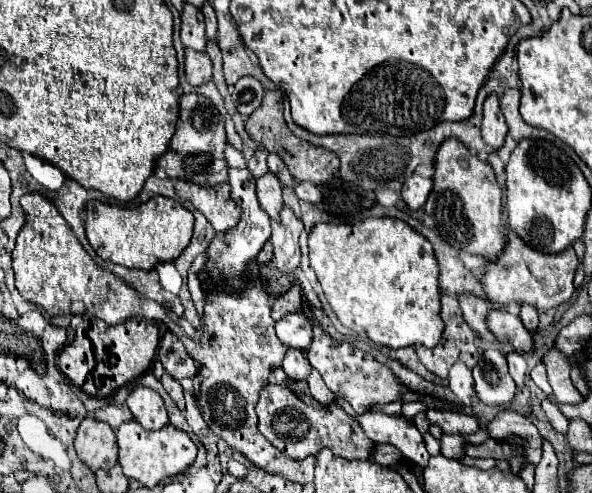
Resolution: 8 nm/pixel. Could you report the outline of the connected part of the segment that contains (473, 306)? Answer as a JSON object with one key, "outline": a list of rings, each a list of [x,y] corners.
{"outline":[[[466,295],[466,297],[460,297],[460,307],[462,307],[462,313],[464,313],[464,319],[466,323],[488,343],[496,341],[494,335],[490,333],[490,329],[486,327],[486,313],[488,313],[488,305],[484,299],[478,299],[474,295]]]}

